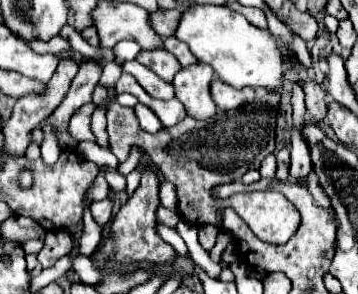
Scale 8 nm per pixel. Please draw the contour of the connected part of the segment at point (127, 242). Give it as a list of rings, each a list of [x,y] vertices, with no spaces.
[[[143,162],[141,166],[143,166],[141,184],[133,192],[129,202],[123,204],[119,214],[115,216],[113,226],[111,226],[111,236],[99,246],[99,252],[95,254],[97,260],[117,258],[121,262],[123,260],[149,260],[149,262],[161,264],[161,262],[169,262],[177,256],[177,252],[167,242],[163,242],[155,230],[155,224],[157,224],[155,210],[159,206],[159,176],[149,162]]]

